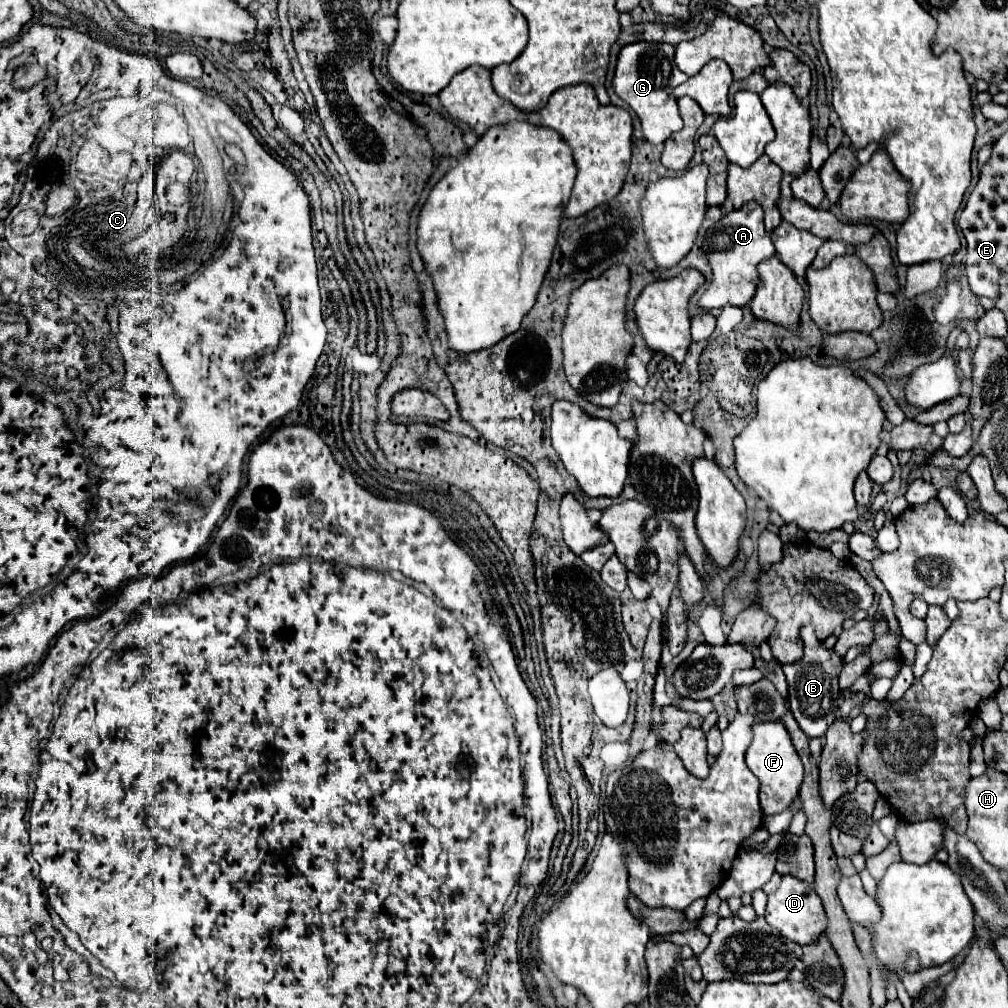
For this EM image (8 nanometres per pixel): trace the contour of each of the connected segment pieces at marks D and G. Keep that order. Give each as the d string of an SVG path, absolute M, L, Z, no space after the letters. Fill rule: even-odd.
M784 875L780 887L772 895L768 895L766 921L772 927L776 927L784 937L796 941L798 945L808 945L826 929L826 913L822 909L822 901L818 899L816 891L790 875Z
M630 43L622 47L612 79L612 87L616 95L626 101L642 123L642 133L646 141L658 145L664 143L674 131L682 129L682 117L678 113L676 99L672 97L672 89L684 83L688 75L684 75L674 63L674 47L668 43Z

